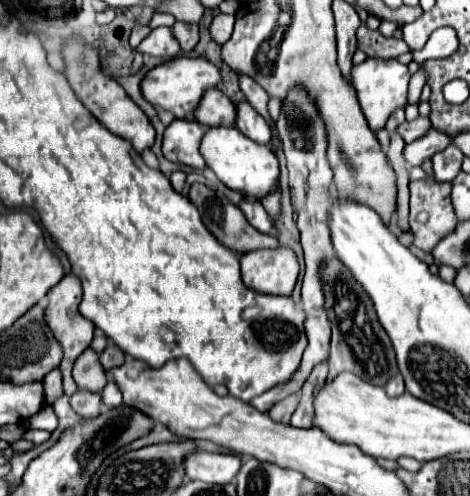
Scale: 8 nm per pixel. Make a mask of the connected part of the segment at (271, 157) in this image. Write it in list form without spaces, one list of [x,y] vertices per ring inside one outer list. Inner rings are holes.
[[[213,128],[205,130],[205,138],[201,140],[201,154],[207,166],[215,172],[215,176],[231,190],[241,192],[245,198],[263,200],[271,192],[277,190],[279,182],[279,160],[269,146],[255,144],[245,138],[237,128]]]

